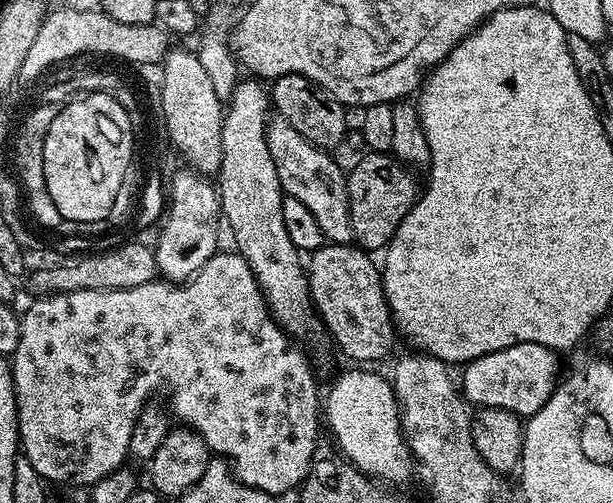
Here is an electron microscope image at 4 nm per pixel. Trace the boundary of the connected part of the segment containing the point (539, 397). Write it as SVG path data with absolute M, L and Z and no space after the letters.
M538 343L511 345L507 349L487 353L464 364L462 371L465 372L459 375L459 390L466 404L477 409L494 407L518 417L536 415L557 388L557 359L558 352Z

